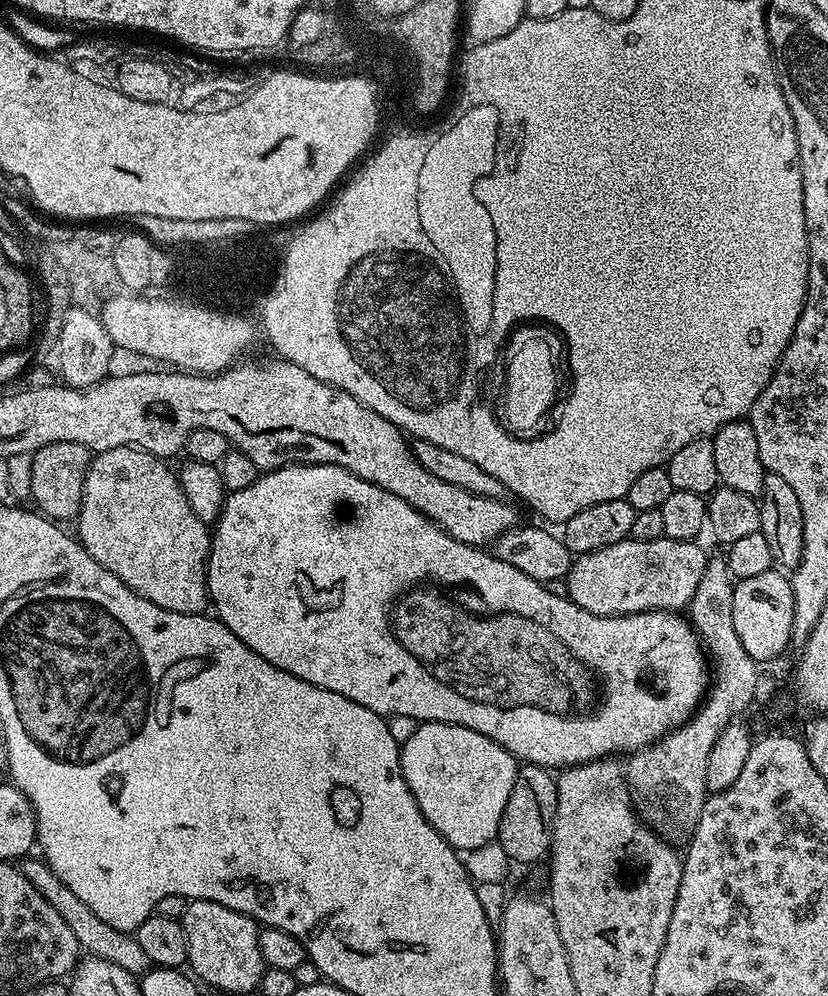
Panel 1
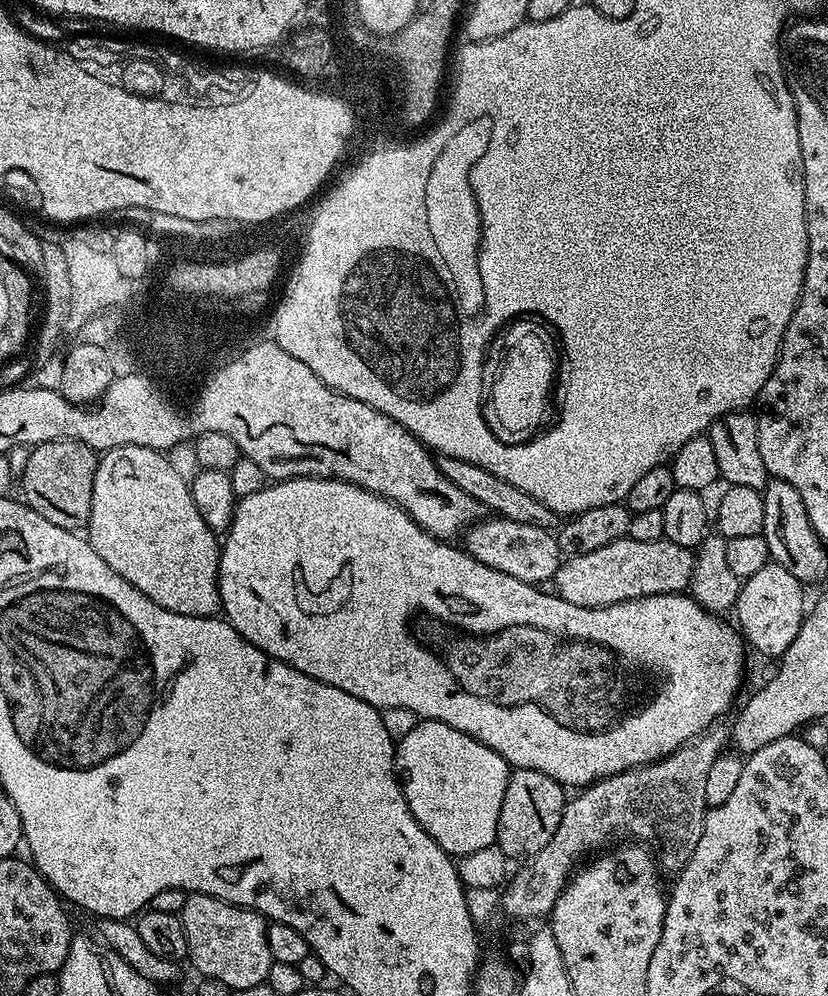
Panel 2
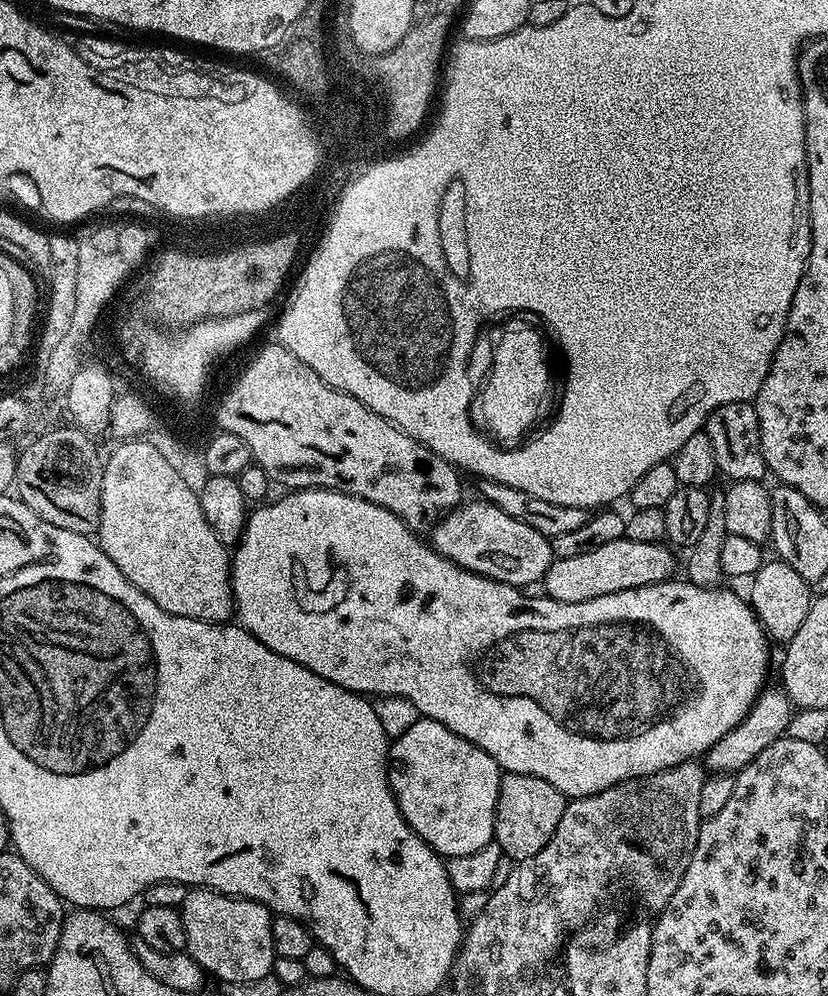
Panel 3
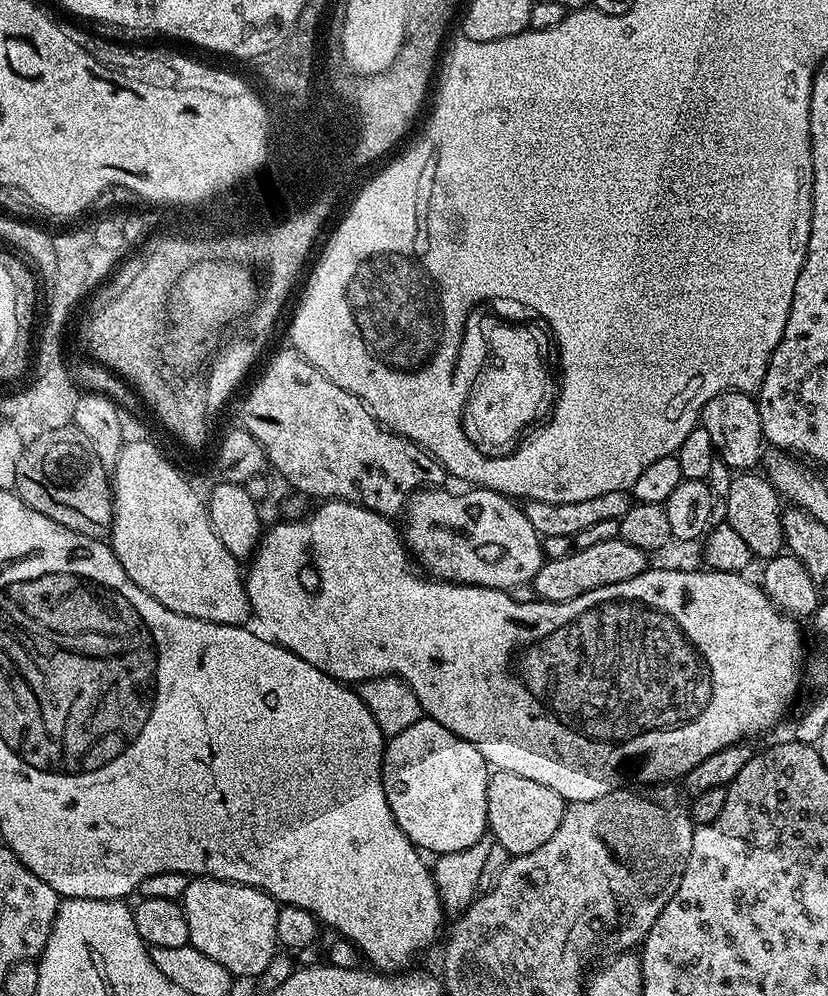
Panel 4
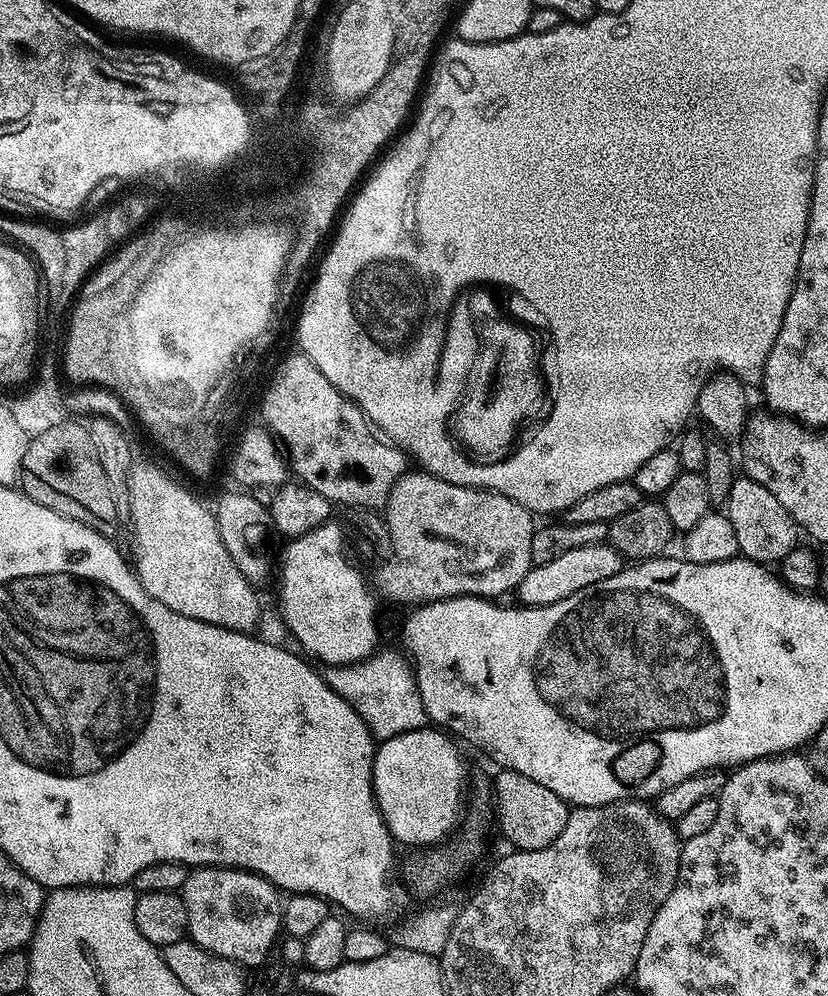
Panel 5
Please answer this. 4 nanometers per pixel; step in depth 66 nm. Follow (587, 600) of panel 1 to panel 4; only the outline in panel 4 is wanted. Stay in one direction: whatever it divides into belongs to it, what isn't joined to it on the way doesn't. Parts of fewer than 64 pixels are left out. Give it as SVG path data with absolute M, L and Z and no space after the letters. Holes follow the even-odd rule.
M622 539L598 542L598 546L577 548L562 558L545 559L538 574L530 581L536 587L535 595L541 600L549 600L557 604L570 598L578 598L590 590L598 590L598 586L614 586L614 582L626 582L626 578L634 578L650 567L649 553L638 550L638 546L630 546Z

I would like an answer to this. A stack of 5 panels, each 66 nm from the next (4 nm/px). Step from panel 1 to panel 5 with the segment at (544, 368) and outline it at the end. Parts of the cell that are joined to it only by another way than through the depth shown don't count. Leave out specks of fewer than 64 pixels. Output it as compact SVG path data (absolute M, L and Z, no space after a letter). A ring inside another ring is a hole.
M476 290L467 297L480 335L480 353L462 393L464 401L456 412L454 432L469 453L494 461L509 455L520 427L539 414L544 404L544 380L540 377L540 352L535 338L522 325L515 324L488 292L491 291Z

